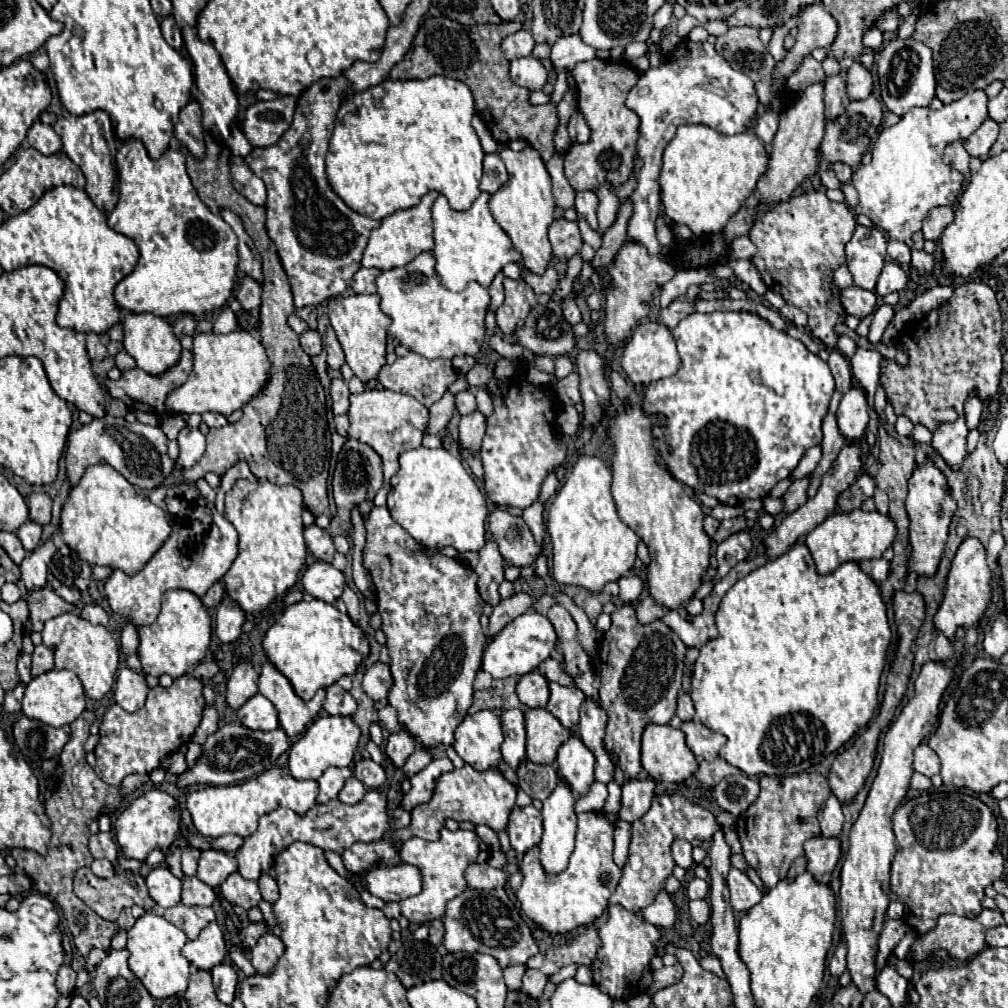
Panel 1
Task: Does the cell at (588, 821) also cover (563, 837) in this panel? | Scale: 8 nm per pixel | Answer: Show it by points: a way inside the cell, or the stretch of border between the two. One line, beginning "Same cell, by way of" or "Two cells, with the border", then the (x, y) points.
Two cells, with the border (539, 845), (541, 864), (544, 866), (544, 869), (551, 874), (560, 874), (562, 871), (565, 871), (576, 842), (578, 830), (576, 813)

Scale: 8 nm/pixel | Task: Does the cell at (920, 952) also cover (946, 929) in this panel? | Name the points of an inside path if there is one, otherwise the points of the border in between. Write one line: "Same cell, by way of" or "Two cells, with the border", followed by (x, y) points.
Same cell, by way of (934, 938)

